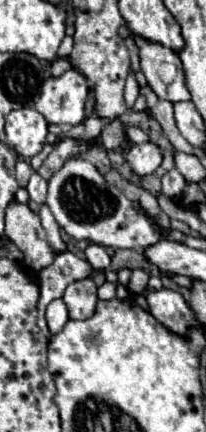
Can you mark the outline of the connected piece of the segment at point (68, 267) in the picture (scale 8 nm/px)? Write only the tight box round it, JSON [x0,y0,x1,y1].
[38,252,92,340]

